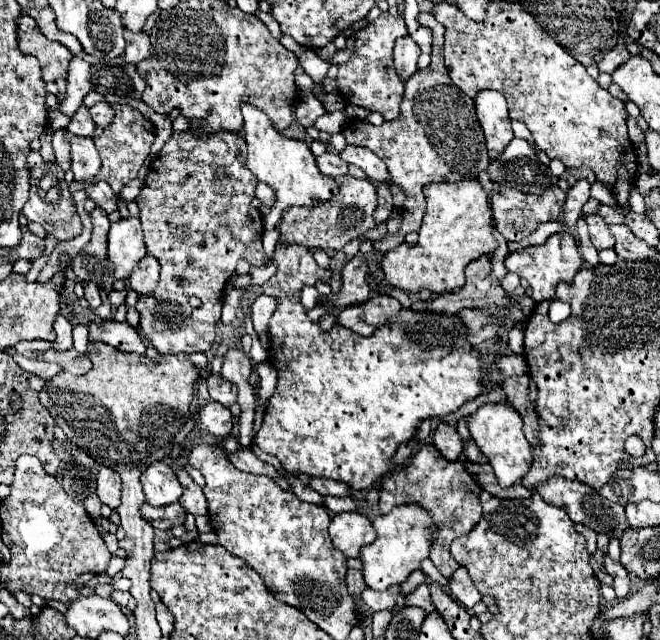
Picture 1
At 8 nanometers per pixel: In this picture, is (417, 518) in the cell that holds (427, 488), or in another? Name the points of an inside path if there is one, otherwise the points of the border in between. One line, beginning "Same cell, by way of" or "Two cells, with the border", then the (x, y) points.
Two cells, with the border (392, 509), (397, 507), (397, 505), (407, 503), (418, 503), (421, 505), (424, 510), (429, 512), (434, 526), (438, 529), (437, 538), (433, 541)

